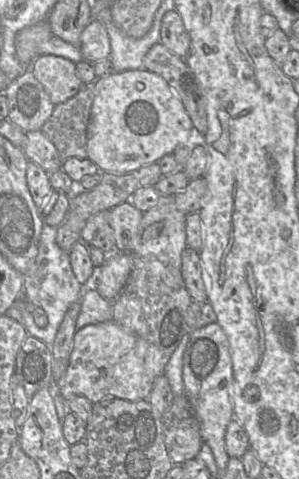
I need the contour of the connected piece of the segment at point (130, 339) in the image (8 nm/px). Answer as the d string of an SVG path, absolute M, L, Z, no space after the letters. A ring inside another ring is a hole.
M114 320L98 324L89 324L76 331L70 361L64 376L58 382L59 393L65 400L76 396L84 396L92 403L105 396L126 399L128 401L147 400L154 384L154 377L148 375L145 369L146 342L120 327Z

